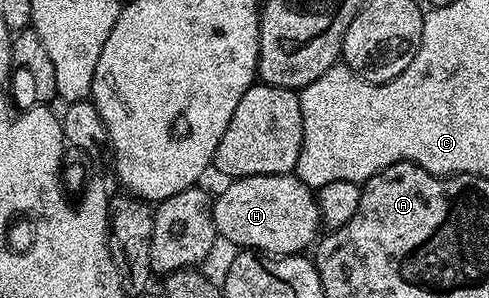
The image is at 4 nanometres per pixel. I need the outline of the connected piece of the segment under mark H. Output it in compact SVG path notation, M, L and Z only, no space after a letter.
M273 173L272 176L268 175L256 175L255 177L239 177L231 180L230 185L226 190L223 191L219 197L215 196L212 201L212 216L214 218L214 228L218 231L218 236L224 242L231 241L232 244L238 245L234 247L241 247L246 251L261 251L266 255L277 255L280 257L289 257L291 255L302 255L307 252L306 248L313 246L315 242L319 240L320 232L323 228L322 224L322 210L318 208L318 199L315 190L309 189L299 177L291 175L290 173Z

